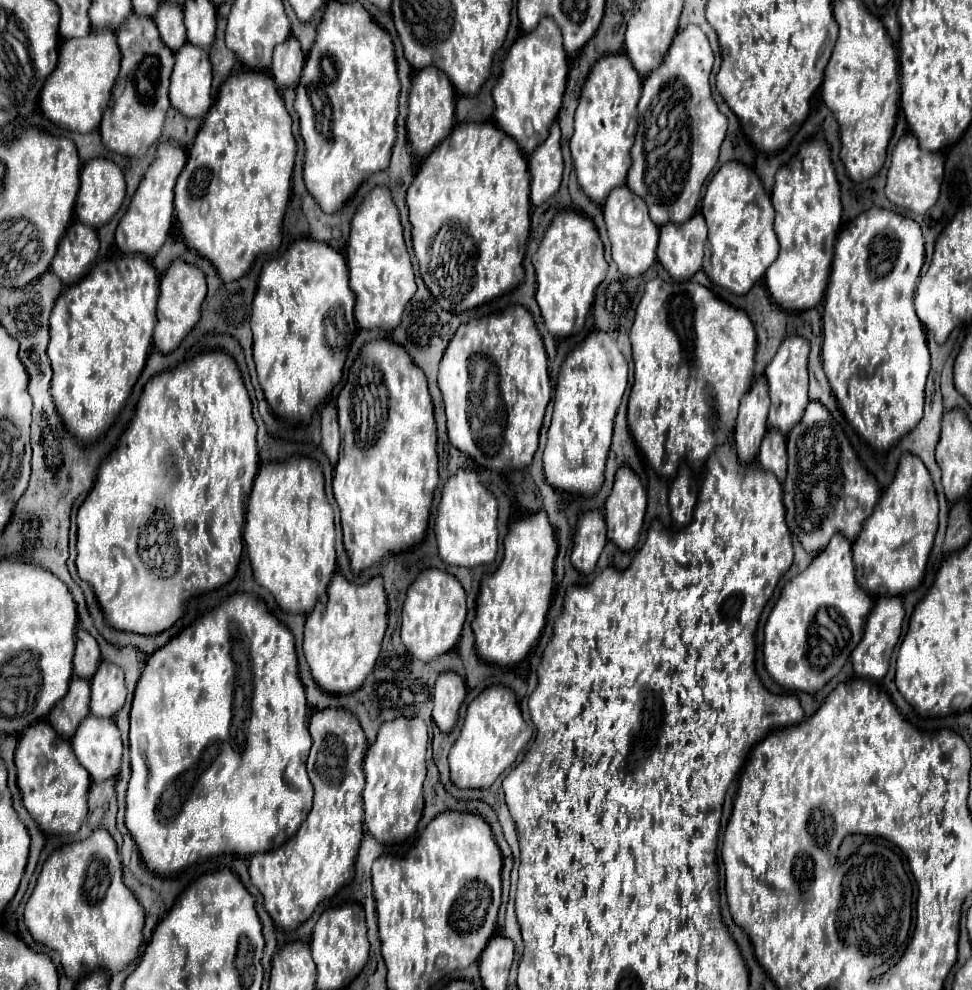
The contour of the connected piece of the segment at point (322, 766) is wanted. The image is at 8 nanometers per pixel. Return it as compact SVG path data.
M322 709L310 717L312 749L308 777L314 785L314 801L306 821L294 837L276 851L250 857L250 879L264 897L264 907L280 929L294 929L304 923L316 905L352 881L356 853L364 835L364 771L362 761L368 749L366 735L354 713L348 709Z

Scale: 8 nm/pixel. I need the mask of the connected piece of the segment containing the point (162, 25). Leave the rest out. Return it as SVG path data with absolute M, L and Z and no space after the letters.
M162 1L160 9L152 19L158 27L164 45L168 45L172 51L178 51L186 43L186 27L184 27L184 15L180 5L172 1Z

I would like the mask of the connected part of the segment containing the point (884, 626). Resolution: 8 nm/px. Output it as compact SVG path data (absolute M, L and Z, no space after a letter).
M880 597L876 601L876 605L864 625L864 637L860 639L860 645L856 645L856 649L852 651L852 665L854 665L854 673L858 677L882 679L886 675L892 649L902 631L902 621L904 621L904 605L902 605L900 597Z

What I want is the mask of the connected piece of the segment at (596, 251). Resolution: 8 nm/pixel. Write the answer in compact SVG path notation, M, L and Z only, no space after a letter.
M576 211L558 213L548 225L544 239L540 241L534 269L538 285L536 301L550 335L566 337L578 333L584 327L584 319L592 307L594 291L608 269L604 247L592 219Z

